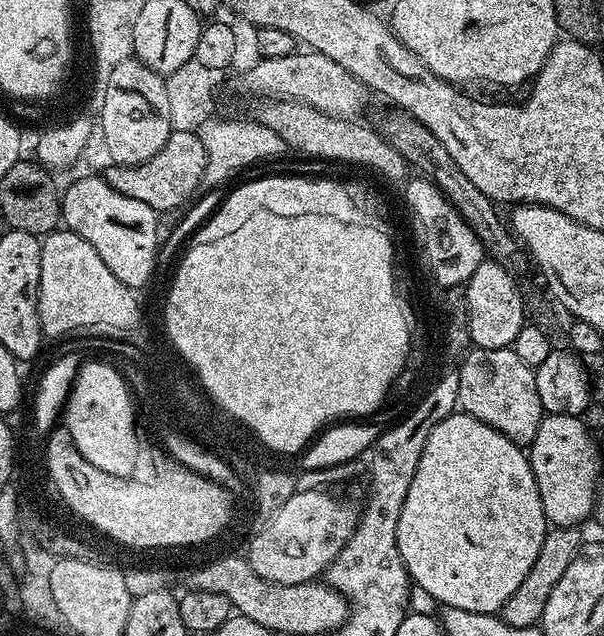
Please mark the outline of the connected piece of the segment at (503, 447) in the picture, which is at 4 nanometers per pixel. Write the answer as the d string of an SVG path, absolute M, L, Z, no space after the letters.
M457 412L446 420L442 420L430 432L430 440L426 440L426 448L422 448L422 460L418 460L418 472L414 472L414 480L410 480L410 492L406 492L406 504L402 504L402 516L398 524L398 552L402 552L402 560L408 569L409 579L416 582L432 598L441 602L441 607L462 608L466 612L482 611L484 614L499 615L503 606L517 591L526 574L534 565L541 551L543 538L550 529L548 517L542 508L542 496L538 492L538 484L534 480L532 465L528 463L528 455L521 447L516 446L502 432L498 432L473 414Z

